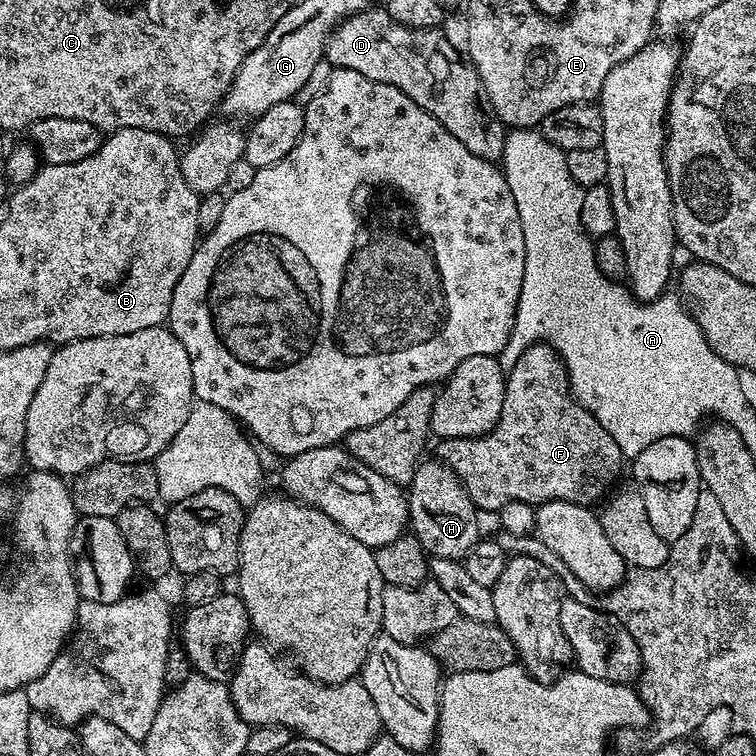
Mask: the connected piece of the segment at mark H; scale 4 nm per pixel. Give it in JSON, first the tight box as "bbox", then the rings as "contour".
{"bbox":[406,459,481,560],"contour":[[[421,459],[414,470],[414,478],[406,485],[408,523],[411,535],[418,538],[429,557],[460,560],[481,539],[480,516],[476,503],[466,494],[464,483],[441,460]]]}

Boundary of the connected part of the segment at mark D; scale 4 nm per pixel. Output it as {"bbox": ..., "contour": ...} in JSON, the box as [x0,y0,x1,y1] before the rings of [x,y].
{"bbox":[324,6,504,161],"contour":[[[369,6],[333,28],[325,42],[324,56],[333,68],[358,70],[358,74],[366,74],[366,78],[374,78],[374,82],[386,82],[402,90],[406,98],[418,102],[422,110],[438,118],[438,122],[442,122],[466,150],[478,154],[483,160],[499,161],[504,154],[504,142],[484,142],[482,118],[474,98],[475,68],[466,60],[456,64],[462,55],[461,49],[455,48],[444,36],[432,36],[436,35],[431,31],[413,32],[396,24],[383,7]]]}

